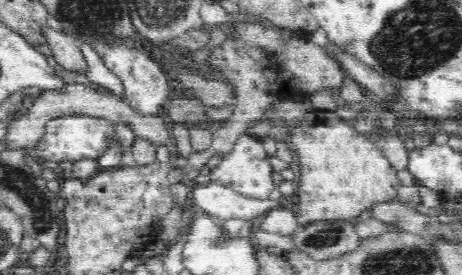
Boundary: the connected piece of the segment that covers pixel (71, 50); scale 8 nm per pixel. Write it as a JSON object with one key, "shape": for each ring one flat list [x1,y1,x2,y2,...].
{"shape":[[49,26,45,28,45,35,46,44,49,45,57,64,67,71,85,75,87,62,79,48,79,39,67,36,65,31,56,31]]}

